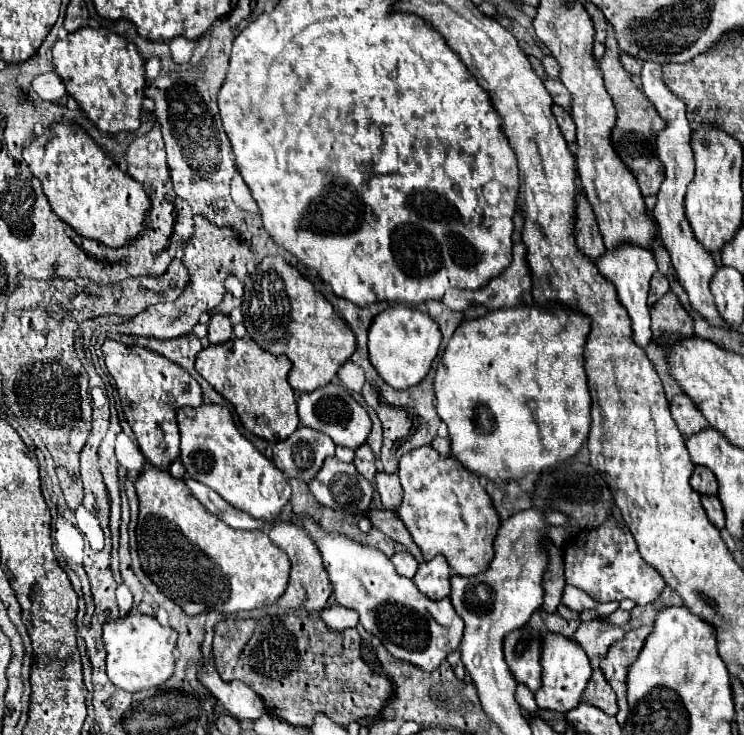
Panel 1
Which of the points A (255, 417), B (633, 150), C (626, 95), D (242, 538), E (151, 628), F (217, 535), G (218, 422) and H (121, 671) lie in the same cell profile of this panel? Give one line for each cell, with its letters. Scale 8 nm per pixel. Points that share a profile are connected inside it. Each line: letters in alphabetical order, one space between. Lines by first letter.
A
B C
D F
E H
G

